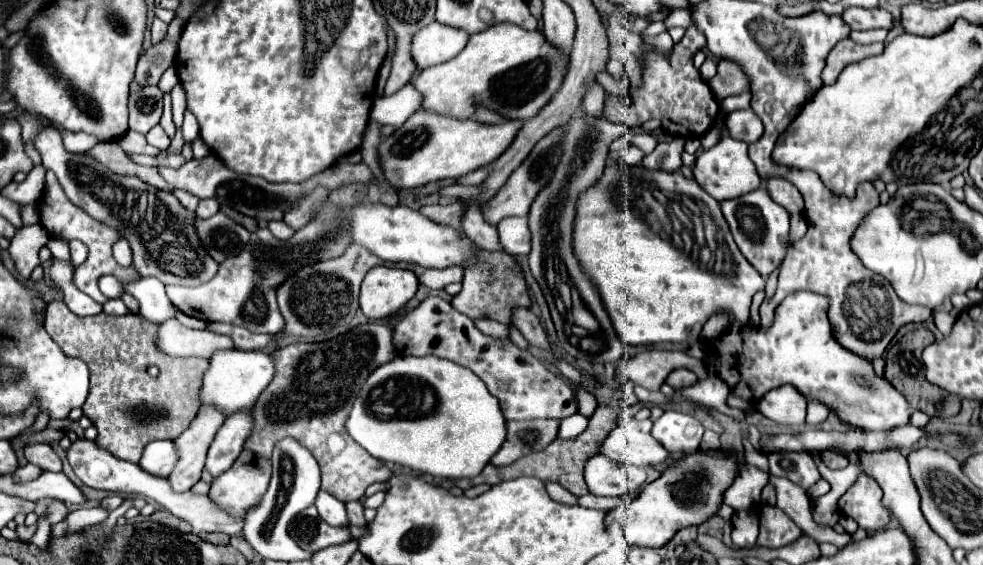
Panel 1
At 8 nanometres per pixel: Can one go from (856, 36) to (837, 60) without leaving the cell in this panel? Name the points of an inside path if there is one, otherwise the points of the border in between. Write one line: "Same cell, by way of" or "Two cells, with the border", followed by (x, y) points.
Two cells, with the border (849, 38), (852, 39), (854, 43), (860, 45), (871, 45), (879, 42), (885, 43)

